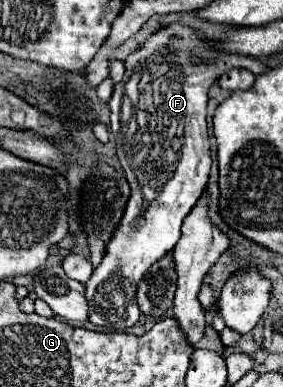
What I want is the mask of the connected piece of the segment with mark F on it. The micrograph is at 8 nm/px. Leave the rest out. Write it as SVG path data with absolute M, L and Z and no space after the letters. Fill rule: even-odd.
M174 23L148 37L148 41L134 53L130 53L124 61L124 79L114 87L112 99L108 103L110 133L116 141L116 155L126 173L132 195L124 211L120 231L116 231L116 239L112 239L102 263L94 269L92 277L86 283L86 301L90 307L88 321L100 327L100 331L126 331L138 321L140 309L136 303L136 283L154 261L164 257L176 245L176 241L180 239L180 227L184 217L196 205L206 187L212 165L210 137L206 127L206 103L210 85L218 79L218 75L232 67L249 68L255 76L265 72L263 63L229 53L216 53L216 60L208 63L208 67L192 67L188 65L188 47L192 47L192 43L206 43L206 39L200 37L198 31L180 23Z

